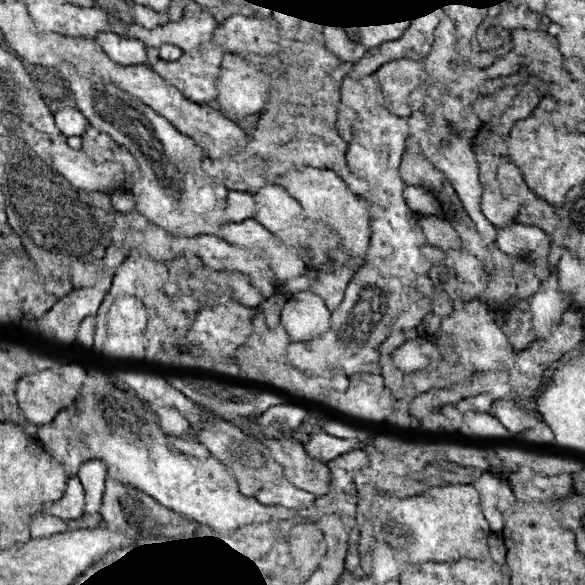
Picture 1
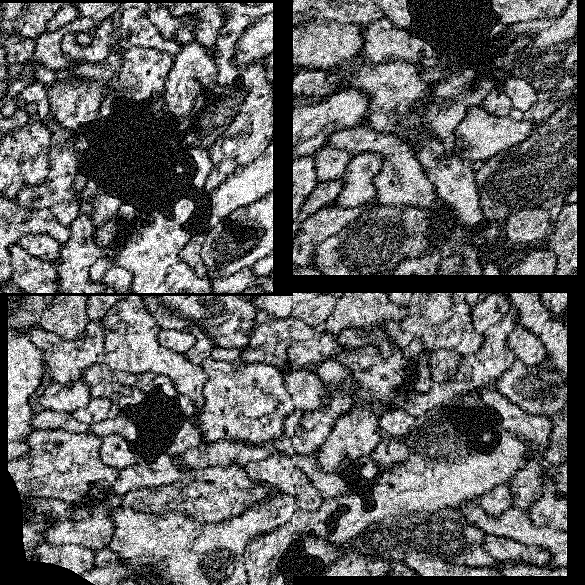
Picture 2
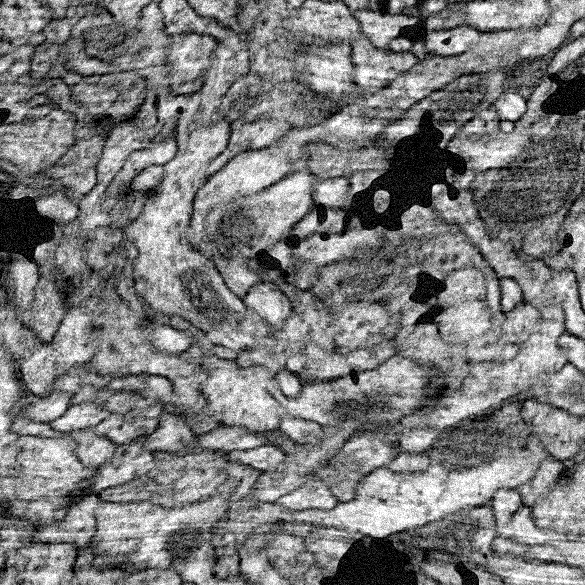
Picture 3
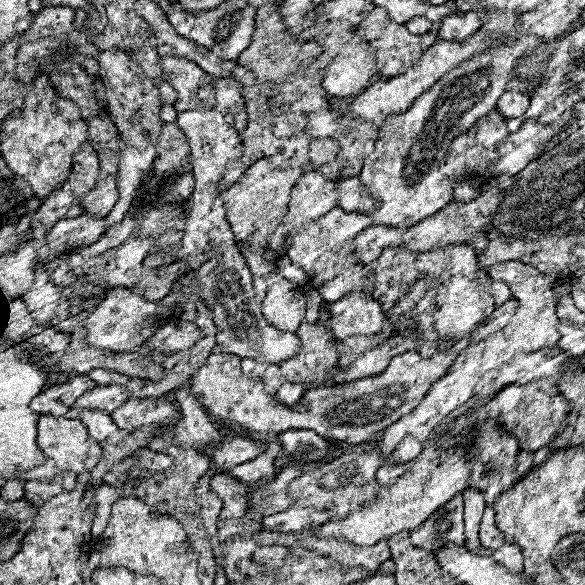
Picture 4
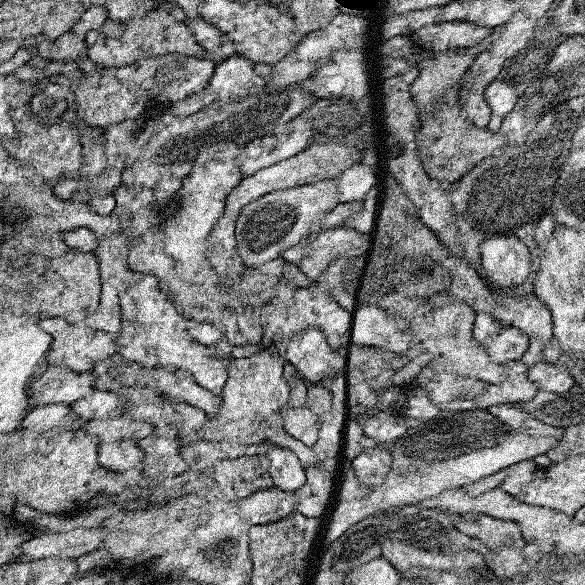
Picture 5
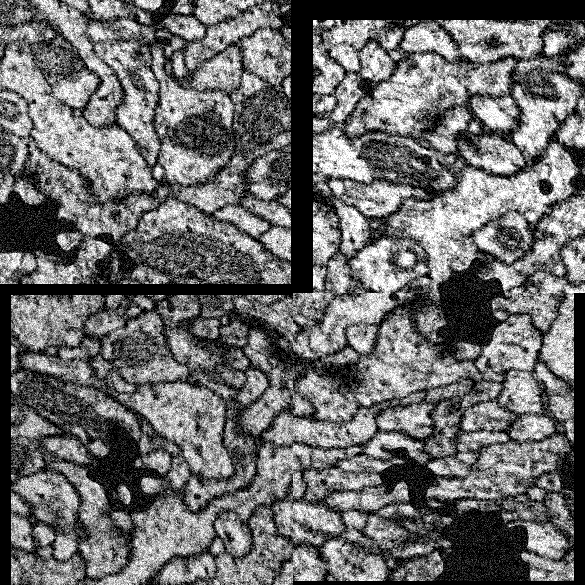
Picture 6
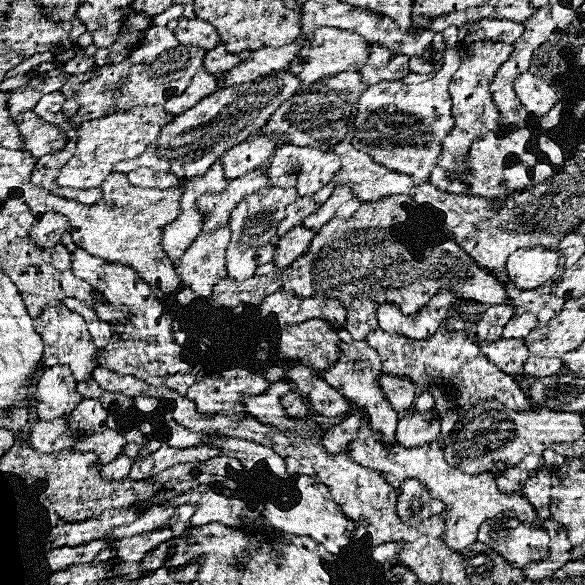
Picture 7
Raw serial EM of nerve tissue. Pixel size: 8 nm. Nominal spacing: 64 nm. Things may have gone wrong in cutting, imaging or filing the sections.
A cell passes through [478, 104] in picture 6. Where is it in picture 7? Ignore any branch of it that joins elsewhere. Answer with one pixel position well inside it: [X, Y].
[400, 395]

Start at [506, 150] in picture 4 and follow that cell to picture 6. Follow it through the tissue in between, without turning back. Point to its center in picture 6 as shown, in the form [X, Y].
[129, 60]

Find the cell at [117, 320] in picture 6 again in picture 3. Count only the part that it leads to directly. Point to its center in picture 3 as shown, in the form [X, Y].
[239, 11]

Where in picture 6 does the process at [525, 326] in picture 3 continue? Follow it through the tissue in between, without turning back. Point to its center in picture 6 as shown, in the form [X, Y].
[344, 55]

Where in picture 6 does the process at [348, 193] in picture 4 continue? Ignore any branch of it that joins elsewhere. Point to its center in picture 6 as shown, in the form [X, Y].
[267, 177]

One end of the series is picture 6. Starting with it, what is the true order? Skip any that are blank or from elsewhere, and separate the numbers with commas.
6, 7, 5, 2, 3, 1, 4

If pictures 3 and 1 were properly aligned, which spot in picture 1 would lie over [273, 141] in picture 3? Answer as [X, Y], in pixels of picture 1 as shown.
[300, 159]

